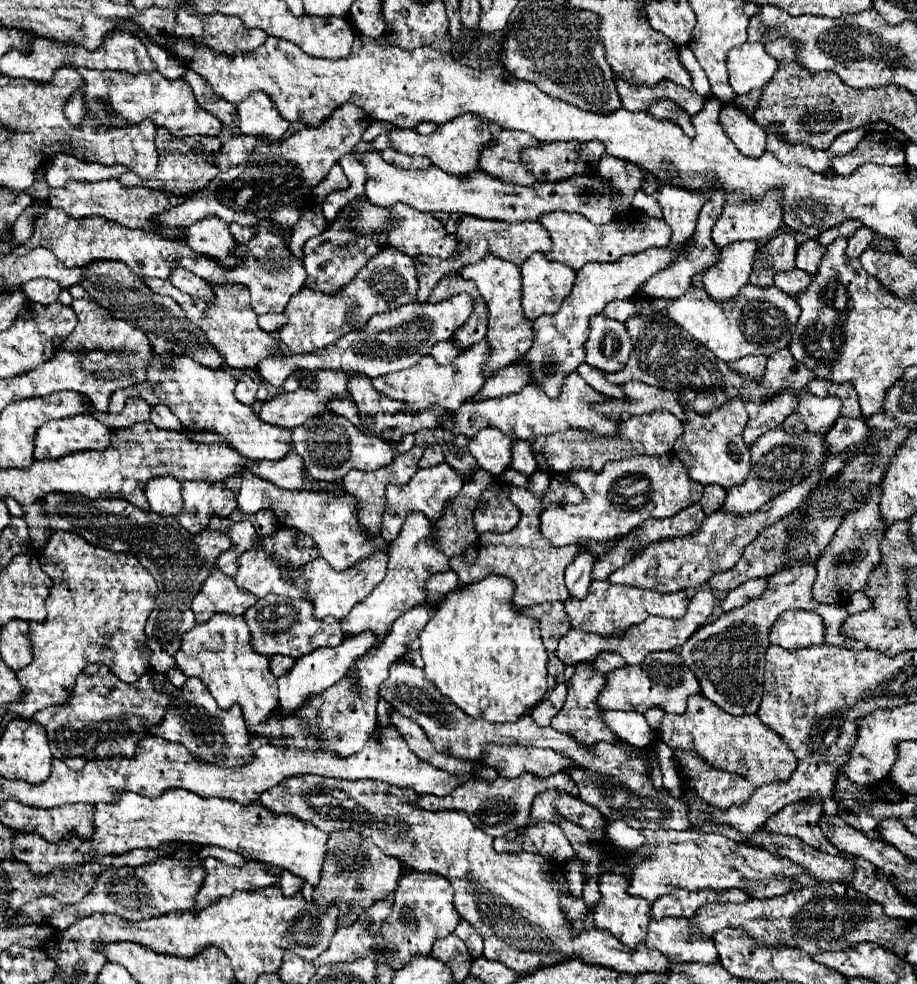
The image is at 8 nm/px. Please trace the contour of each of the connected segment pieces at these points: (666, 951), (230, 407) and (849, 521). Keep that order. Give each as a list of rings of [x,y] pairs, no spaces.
[[[661,918],[649,924],[649,950],[659,950],[669,962],[719,962],[713,940],[703,940],[701,934],[689,932],[685,918]]]
[[[153,354],[153,368],[149,368],[149,380],[145,384],[137,384],[125,390],[117,390],[111,396],[109,412],[117,414],[123,410],[125,400],[129,396],[139,396],[147,400],[151,406],[165,404],[171,408],[171,412],[195,432],[213,432],[223,438],[227,438],[229,446],[233,446],[237,452],[241,452],[247,458],[257,460],[281,460],[291,452],[291,432],[287,428],[269,428],[269,424],[261,424],[261,420],[253,414],[253,410],[245,404],[241,404],[235,398],[235,384],[237,378],[226,369],[213,371],[209,368],[201,368],[201,364],[193,364],[187,356],[181,356],[177,364],[173,364],[173,370],[165,372],[161,368],[165,360],[159,358],[159,354]]]
[[[873,488],[873,496],[869,496],[869,500],[865,500],[857,512],[851,512],[845,518],[845,524],[841,524],[837,536],[825,550],[825,556],[821,556],[821,564],[817,564],[817,580],[813,584],[813,600],[819,604],[845,606],[853,592],[865,588],[869,572],[873,572],[873,568],[879,564],[879,544],[881,536],[885,534],[885,528],[881,528],[881,516],[877,516],[879,496],[881,488]]]

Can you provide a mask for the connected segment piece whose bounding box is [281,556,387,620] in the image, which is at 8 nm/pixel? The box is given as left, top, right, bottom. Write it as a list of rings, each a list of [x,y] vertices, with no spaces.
[[[377,556],[377,560],[365,560],[365,564],[357,564],[357,568],[349,568],[349,572],[333,572],[325,560],[315,558],[309,564],[305,564],[301,570],[293,568],[281,568],[287,578],[293,578],[297,586],[305,588],[305,592],[311,596],[311,602],[315,606],[315,614],[319,618],[335,616],[337,620],[343,620],[349,616],[351,608],[361,602],[365,596],[371,594],[371,590],[383,580],[387,572],[387,556]]]

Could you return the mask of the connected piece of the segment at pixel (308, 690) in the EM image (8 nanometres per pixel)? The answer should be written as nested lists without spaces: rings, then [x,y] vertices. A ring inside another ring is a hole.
[[[365,630],[365,632],[357,634],[357,636],[349,636],[337,648],[317,648],[309,656],[299,658],[295,662],[295,666],[285,676],[281,676],[277,680],[277,684],[279,684],[279,700],[281,700],[281,714],[297,710],[301,704],[305,704],[305,700],[309,696],[317,696],[317,694],[325,692],[329,686],[333,686],[335,682],[339,682],[347,674],[347,670],[353,666],[353,662],[357,658],[361,658],[375,644],[377,644],[377,636],[371,630]]]

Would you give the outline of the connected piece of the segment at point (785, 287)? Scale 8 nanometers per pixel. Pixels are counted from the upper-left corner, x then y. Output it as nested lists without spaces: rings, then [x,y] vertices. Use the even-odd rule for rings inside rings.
[[[795,268],[793,272],[781,272],[777,274],[775,280],[775,286],[791,298],[797,298],[801,292],[805,292],[809,284],[811,284],[811,276],[807,272],[801,272],[799,268]]]

